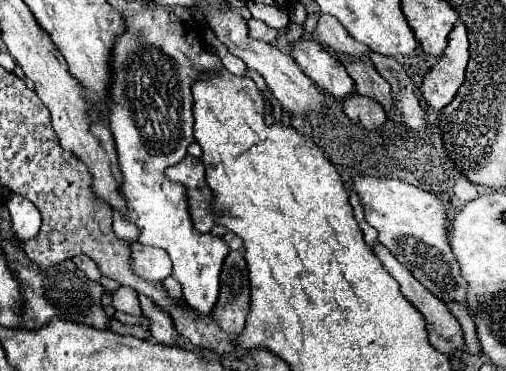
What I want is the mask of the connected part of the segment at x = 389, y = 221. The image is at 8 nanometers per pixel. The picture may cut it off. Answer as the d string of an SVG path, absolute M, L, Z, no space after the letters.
M357 174L351 178L351 190L359 196L359 202L363 206L363 214L369 226L373 226L379 232L379 242L401 262L405 264L411 274L435 296L439 296L439 300L447 302L459 302L465 306L465 280L461 280L459 274L459 264L449 248L449 230L447 230L447 212L445 206L429 192L419 190L417 186L409 186L405 182L395 182L391 178L377 178L377 176L367 176L367 174Z

